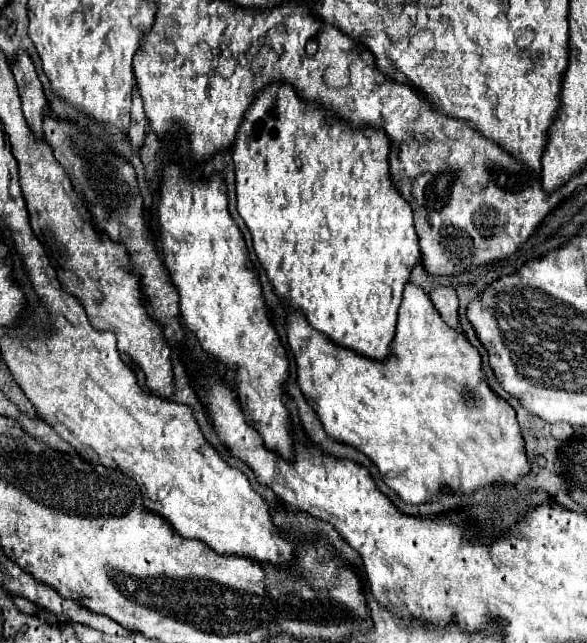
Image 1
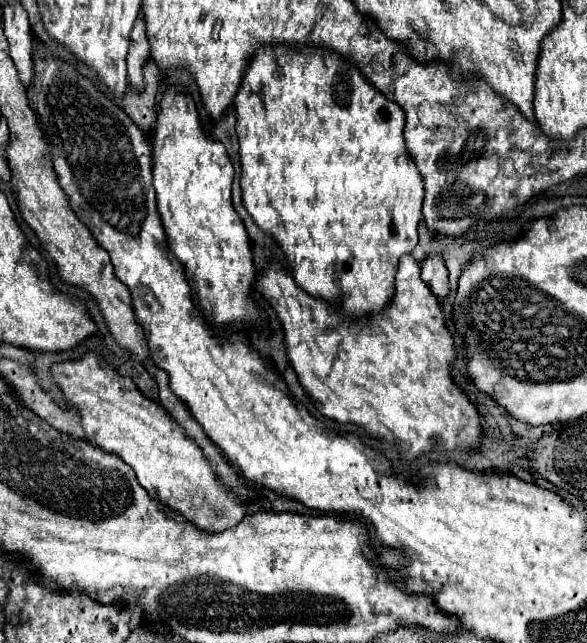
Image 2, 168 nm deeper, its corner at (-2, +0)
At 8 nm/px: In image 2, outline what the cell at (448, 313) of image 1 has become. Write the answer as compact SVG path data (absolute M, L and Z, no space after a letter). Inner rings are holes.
M439 255L427 257L421 265L421 277L425 279L427 287L437 295L439 301L449 297L449 273L445 261Z

